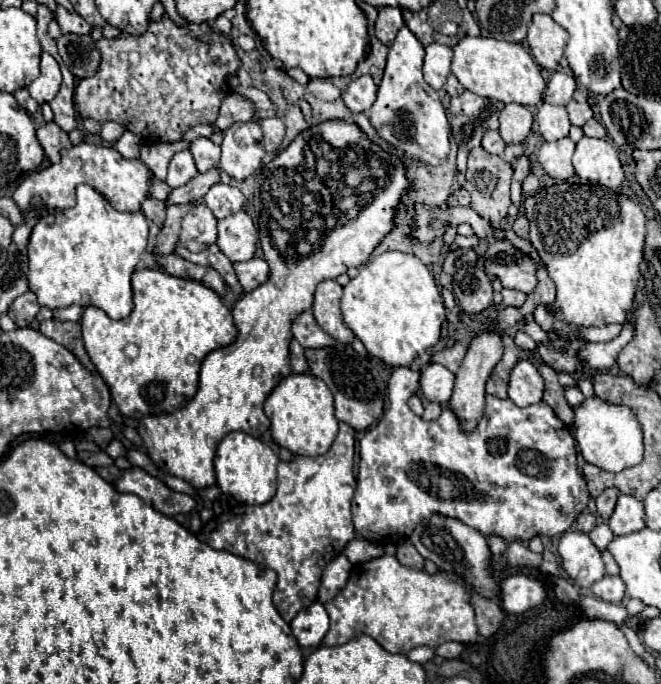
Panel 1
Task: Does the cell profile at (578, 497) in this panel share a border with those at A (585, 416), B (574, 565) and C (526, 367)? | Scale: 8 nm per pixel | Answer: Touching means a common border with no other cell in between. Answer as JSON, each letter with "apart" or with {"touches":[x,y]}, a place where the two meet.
{"A":{"touches":[575,440]},"B":{"touches":[564,531]},"C":{"touches":[522,406]}}

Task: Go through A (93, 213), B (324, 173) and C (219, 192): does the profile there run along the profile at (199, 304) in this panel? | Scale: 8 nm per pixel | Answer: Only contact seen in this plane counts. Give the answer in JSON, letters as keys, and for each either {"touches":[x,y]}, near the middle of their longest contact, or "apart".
{"A":{"touches":[132,303]},"B":{"touches":[199,371]},"C":"apart"}

